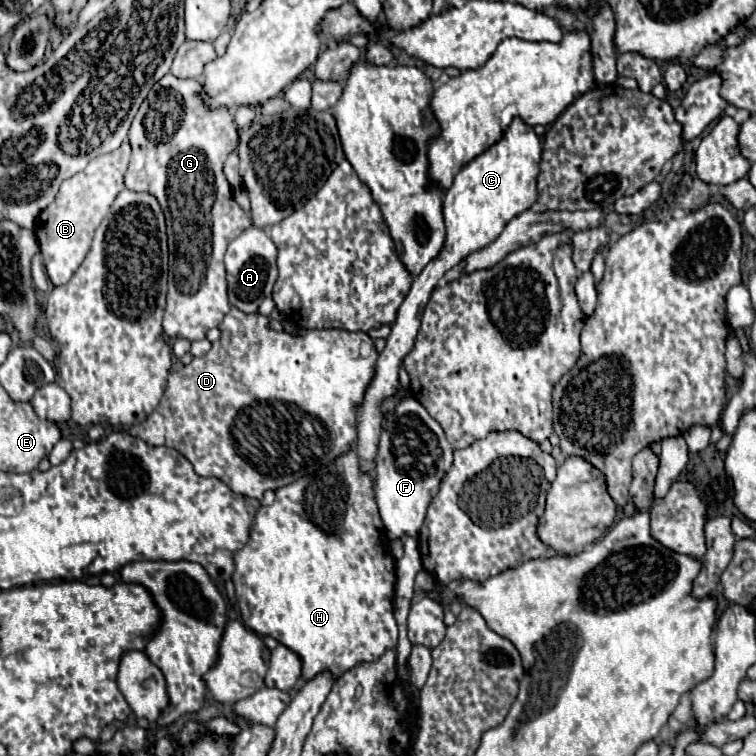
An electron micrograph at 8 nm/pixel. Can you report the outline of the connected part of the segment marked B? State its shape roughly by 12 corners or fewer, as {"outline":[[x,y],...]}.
{"outline":[[130,144],[60,184],[36,222],[54,286],[124,190]]}

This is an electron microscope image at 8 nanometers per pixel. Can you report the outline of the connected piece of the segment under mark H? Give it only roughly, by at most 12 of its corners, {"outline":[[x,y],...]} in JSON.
{"outline":[[356,444],[234,554],[244,624],[340,678],[396,648]]}

